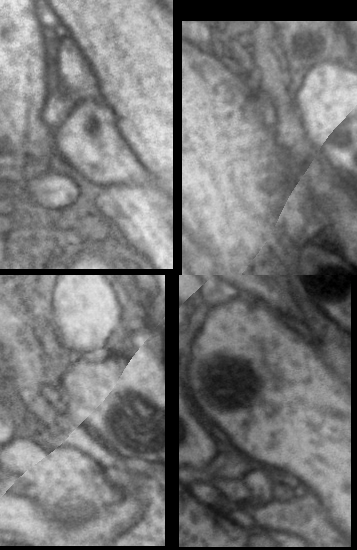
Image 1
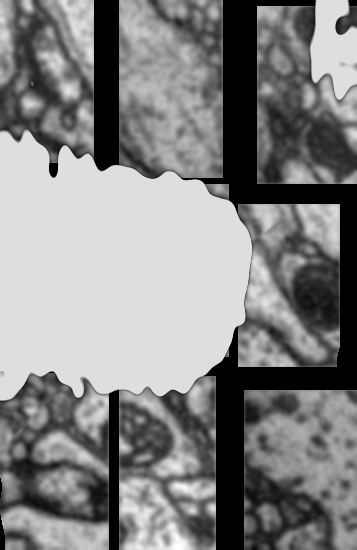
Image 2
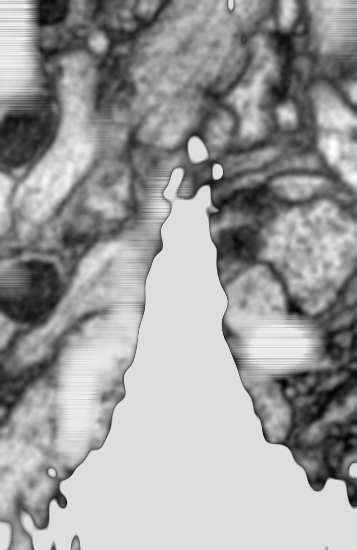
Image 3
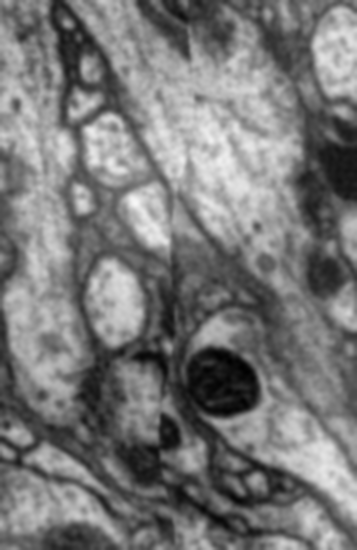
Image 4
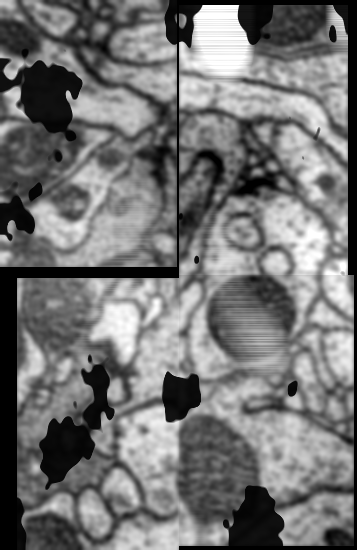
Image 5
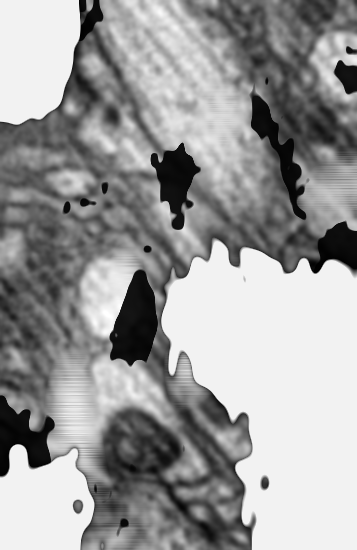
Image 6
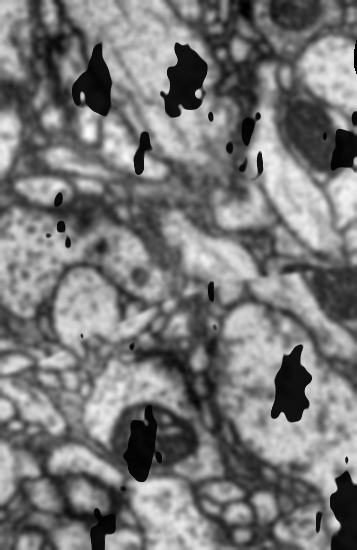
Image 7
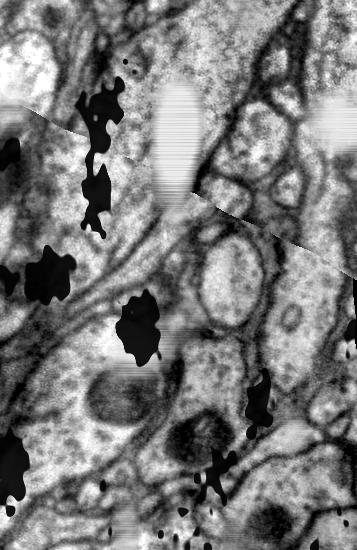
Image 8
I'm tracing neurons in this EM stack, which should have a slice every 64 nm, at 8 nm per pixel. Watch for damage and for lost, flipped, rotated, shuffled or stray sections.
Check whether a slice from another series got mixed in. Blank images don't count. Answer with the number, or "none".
5

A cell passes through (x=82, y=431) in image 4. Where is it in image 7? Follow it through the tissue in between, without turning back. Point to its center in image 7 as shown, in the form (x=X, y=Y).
(x=70, y=380)

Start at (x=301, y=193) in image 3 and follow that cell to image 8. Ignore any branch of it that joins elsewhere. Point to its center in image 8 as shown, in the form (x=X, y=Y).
(x=287, y=192)

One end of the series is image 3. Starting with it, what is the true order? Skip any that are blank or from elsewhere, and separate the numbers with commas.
3, 7, 2, 6, 1, 8, 4

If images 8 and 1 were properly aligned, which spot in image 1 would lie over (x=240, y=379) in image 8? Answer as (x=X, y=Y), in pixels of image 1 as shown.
(x=78, y=398)

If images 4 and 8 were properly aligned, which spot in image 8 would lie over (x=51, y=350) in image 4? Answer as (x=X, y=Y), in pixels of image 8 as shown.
(x=294, y=324)

